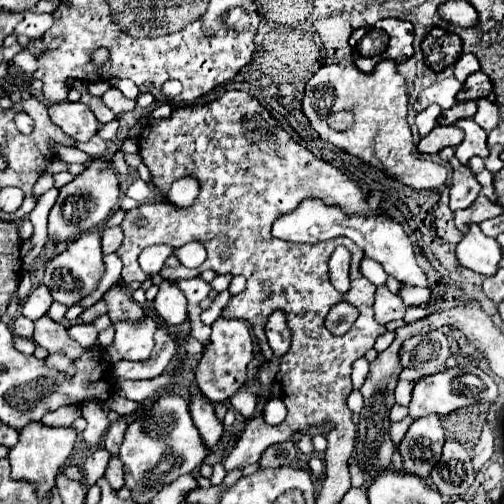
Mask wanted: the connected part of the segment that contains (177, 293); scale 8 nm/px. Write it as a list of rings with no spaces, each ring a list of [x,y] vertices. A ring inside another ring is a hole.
[[[172,281],[160,283],[154,307],[167,325],[178,325],[188,319],[186,295]]]

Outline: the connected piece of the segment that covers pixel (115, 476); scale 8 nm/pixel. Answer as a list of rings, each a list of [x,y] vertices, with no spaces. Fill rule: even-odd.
[[[112,457],[108,467],[106,467],[106,473],[104,473],[106,481],[110,483],[112,489],[120,489],[124,487],[124,473],[122,473],[122,461],[118,457]]]

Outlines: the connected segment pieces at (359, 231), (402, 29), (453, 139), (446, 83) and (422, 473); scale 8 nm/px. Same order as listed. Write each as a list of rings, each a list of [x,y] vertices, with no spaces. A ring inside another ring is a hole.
[[[304,201],[294,213],[282,215],[274,221],[272,225],[272,235],[284,241],[292,241],[292,243],[318,243],[318,241],[326,241],[338,235],[344,235],[348,239],[352,239],[364,253],[366,257],[378,261],[384,271],[398,279],[404,285],[418,285],[418,287],[432,287],[428,275],[420,269],[420,265],[416,263],[416,255],[414,255],[414,247],[408,239],[408,235],[404,233],[404,229],[392,221],[390,217],[362,217],[362,215],[346,215],[342,213],[338,207],[328,207],[320,201]]]
[[[380,19],[374,27],[384,29],[390,35],[390,43],[386,51],[380,55],[382,59],[394,59],[402,63],[412,57],[412,41],[414,41],[414,25],[402,19]]]
[[[438,125],[418,143],[418,151],[422,153],[438,153],[444,147],[456,147],[464,139],[462,129],[456,125]]]
[[[450,77],[450,79],[434,83],[432,87],[422,89],[420,97],[414,103],[414,111],[422,111],[430,103],[438,103],[442,109],[450,109],[456,103],[456,93],[460,91],[460,87],[462,83],[456,77]]]
[[[438,415],[416,419],[398,445],[398,451],[404,459],[404,471],[420,479],[428,479],[430,471],[442,455],[442,445],[444,429]]]

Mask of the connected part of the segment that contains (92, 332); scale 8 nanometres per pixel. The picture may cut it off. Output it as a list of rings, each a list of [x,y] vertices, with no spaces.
[[[76,323],[68,329],[68,333],[84,348],[93,346],[96,342],[96,335],[98,335],[98,331],[92,323]]]

